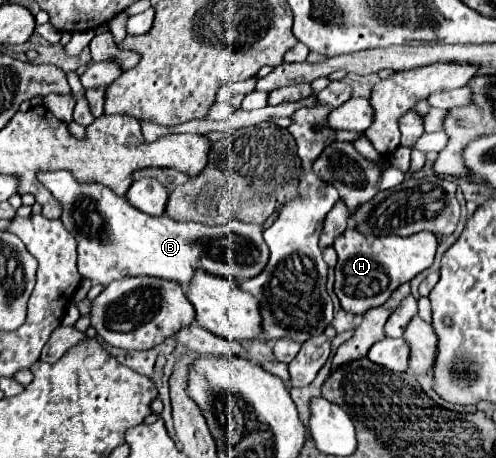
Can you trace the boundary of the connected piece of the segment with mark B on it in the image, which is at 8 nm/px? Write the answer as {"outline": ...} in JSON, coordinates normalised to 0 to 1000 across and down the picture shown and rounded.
{"outline":[[[139,371],[79,380],[79,393],[127,450],[123,485],[155,524],[163,603],[208,624],[252,603],[321,603],[373,624],[389,603],[389,585],[409,585],[486,620],[518,603],[538,576],[542,541],[526,515],[526,489],[466,480],[446,493],[413,493],[401,485],[353,485],[341,472],[300,472],[208,402],[151,393]]]}

